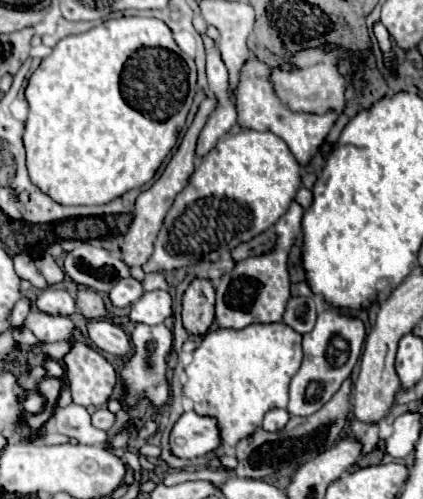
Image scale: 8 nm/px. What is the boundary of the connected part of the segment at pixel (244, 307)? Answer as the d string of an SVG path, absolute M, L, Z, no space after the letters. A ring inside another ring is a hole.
M293 200L289 210L275 224L275 230L279 236L275 252L237 262L231 272L221 276L221 280L215 286L215 294L217 294L215 322L219 328L243 330L245 326L249 326L253 322L281 322L285 304L291 296L287 254L293 246L293 240L301 234L301 218L303 218L303 208Z

